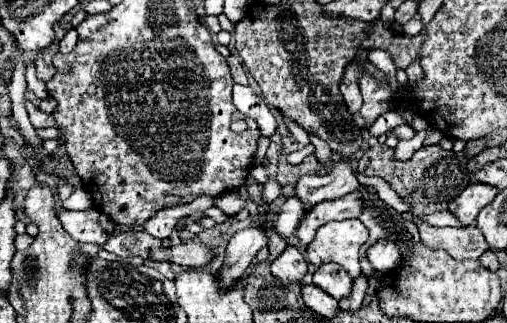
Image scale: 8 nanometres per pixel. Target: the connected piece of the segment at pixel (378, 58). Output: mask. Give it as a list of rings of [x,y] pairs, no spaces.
[[[373,50],[372,53],[369,54],[368,60],[371,63],[383,71],[389,77],[389,85],[391,86],[391,90],[393,92],[397,92],[397,78],[396,78],[396,66],[389,54],[389,52],[385,50]]]

